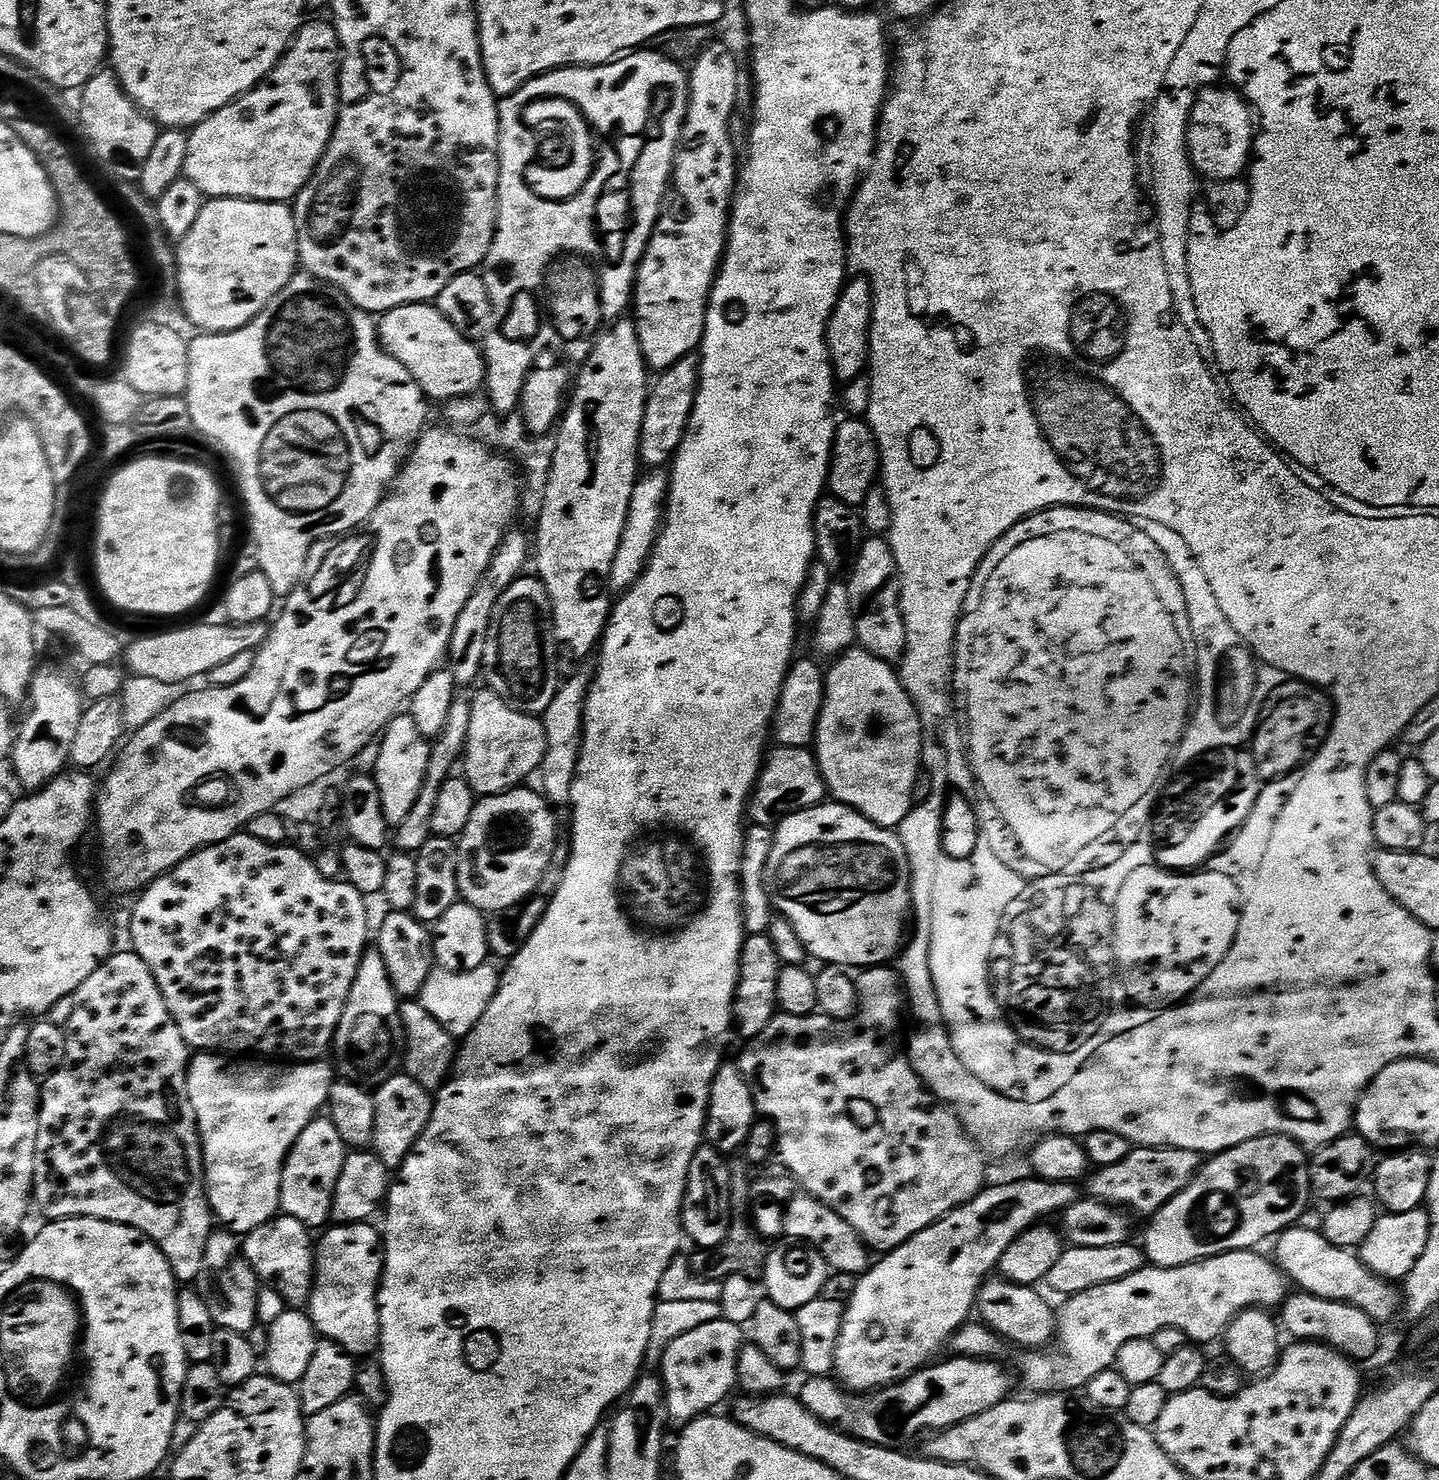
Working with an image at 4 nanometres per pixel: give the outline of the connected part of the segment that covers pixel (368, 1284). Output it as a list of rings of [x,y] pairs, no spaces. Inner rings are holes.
[[[372,1222],[336,1224],[323,1233],[325,1236],[321,1240],[319,1237],[315,1245],[316,1281],[306,1309],[312,1325],[323,1339],[334,1341],[357,1358],[368,1356],[371,1352],[373,1355],[380,1347],[380,1307],[376,1295],[380,1293],[380,1278],[384,1275],[384,1241],[381,1229],[374,1225]]]

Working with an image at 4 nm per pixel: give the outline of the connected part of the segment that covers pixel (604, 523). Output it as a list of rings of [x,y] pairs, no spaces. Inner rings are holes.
[[[621,318],[605,328],[596,337],[588,359],[579,368],[580,377],[577,380],[575,377],[566,411],[554,436],[556,449],[553,465],[550,466],[545,505],[540,519],[534,524],[534,564],[536,560],[538,579],[550,594],[552,628],[556,632],[557,641],[563,647],[565,644],[576,656],[588,656],[597,651],[612,614],[614,593],[610,574],[614,566],[614,554],[618,554],[622,530],[626,530],[630,498],[642,472],[640,435],[648,401],[650,369],[644,362],[642,346],[638,342],[635,319]]]

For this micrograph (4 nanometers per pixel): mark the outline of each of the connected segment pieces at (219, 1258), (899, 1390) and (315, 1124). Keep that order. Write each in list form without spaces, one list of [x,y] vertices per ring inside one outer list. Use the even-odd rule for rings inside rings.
[[[227,1230],[213,1231],[206,1242],[202,1270],[194,1282],[194,1288],[199,1292],[202,1302],[206,1302],[217,1329],[225,1328],[231,1332],[247,1334],[256,1325],[258,1294],[261,1287],[254,1270],[244,1260],[241,1241]]]
[[[959,1354],[951,1358],[953,1360],[941,1359],[931,1366],[925,1366],[909,1376],[907,1380],[902,1380],[898,1384],[890,1384],[886,1388],[879,1389],[875,1394],[853,1394],[837,1383],[832,1376],[814,1376],[805,1379],[802,1399],[806,1410],[810,1410],[814,1418],[822,1418],[822,1422],[839,1428],[841,1432],[846,1432],[849,1436],[857,1436],[859,1440],[878,1446],[904,1450],[912,1446],[908,1444],[914,1443],[919,1436],[928,1438],[935,1433],[945,1432],[948,1428],[958,1426],[998,1406],[1013,1395],[1012,1376],[999,1364],[1001,1362],[999,1359],[973,1360],[970,1356]]]
[[[312,1120],[310,1126],[306,1126],[302,1134],[298,1134],[298,1142],[294,1142],[284,1163],[280,1187],[280,1212],[290,1218],[298,1218],[298,1222],[302,1222],[309,1230],[317,1230],[316,1228],[320,1227],[323,1229],[332,1220],[334,1190],[338,1186],[338,1174],[342,1174],[342,1166],[349,1151],[332,1120]]]

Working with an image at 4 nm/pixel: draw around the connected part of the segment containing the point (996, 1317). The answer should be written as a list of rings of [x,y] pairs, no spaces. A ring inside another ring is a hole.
[[[1003,1278],[989,1279],[980,1288],[978,1297],[978,1316],[997,1336],[1017,1344],[1020,1350],[1040,1350],[1053,1343],[1056,1335],[1057,1313],[1042,1297],[1035,1287],[1015,1284]]]

